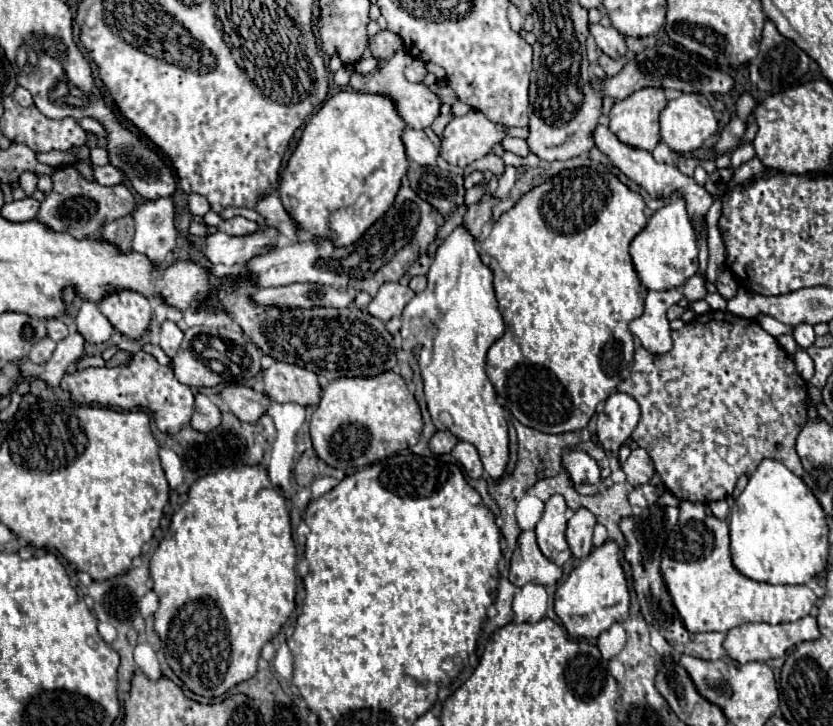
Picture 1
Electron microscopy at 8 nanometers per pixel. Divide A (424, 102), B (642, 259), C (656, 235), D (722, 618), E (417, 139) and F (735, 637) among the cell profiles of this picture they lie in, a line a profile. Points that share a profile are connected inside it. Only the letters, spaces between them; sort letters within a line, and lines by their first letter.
A
B C
D
E
F

